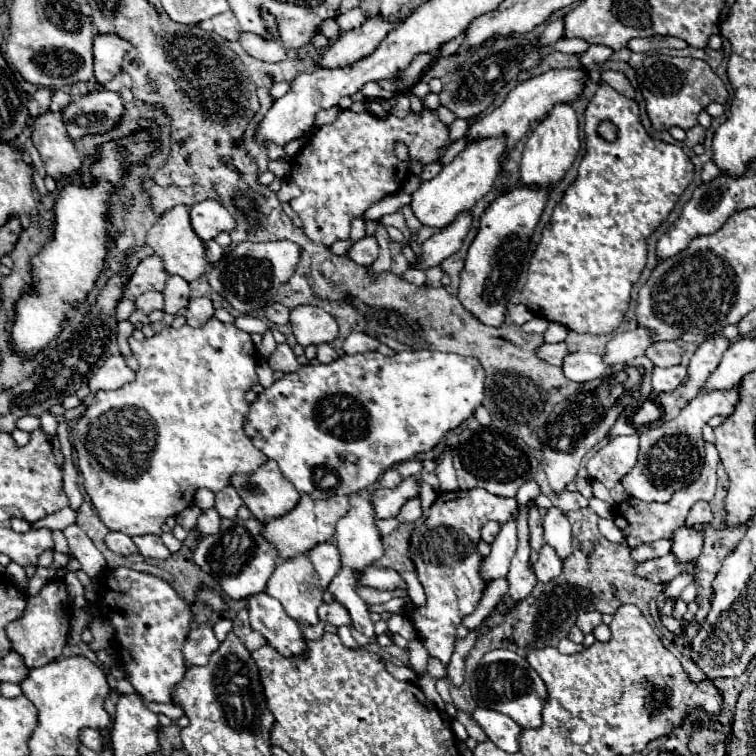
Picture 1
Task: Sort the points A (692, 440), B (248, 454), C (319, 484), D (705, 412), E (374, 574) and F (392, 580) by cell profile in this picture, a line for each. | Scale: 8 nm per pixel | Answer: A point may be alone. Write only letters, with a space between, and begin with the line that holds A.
A D
B
C
E F

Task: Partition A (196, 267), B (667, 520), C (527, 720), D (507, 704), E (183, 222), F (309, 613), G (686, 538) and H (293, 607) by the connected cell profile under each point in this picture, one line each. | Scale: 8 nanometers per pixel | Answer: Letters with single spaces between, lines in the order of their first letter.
A E
B
C D
F H
G

